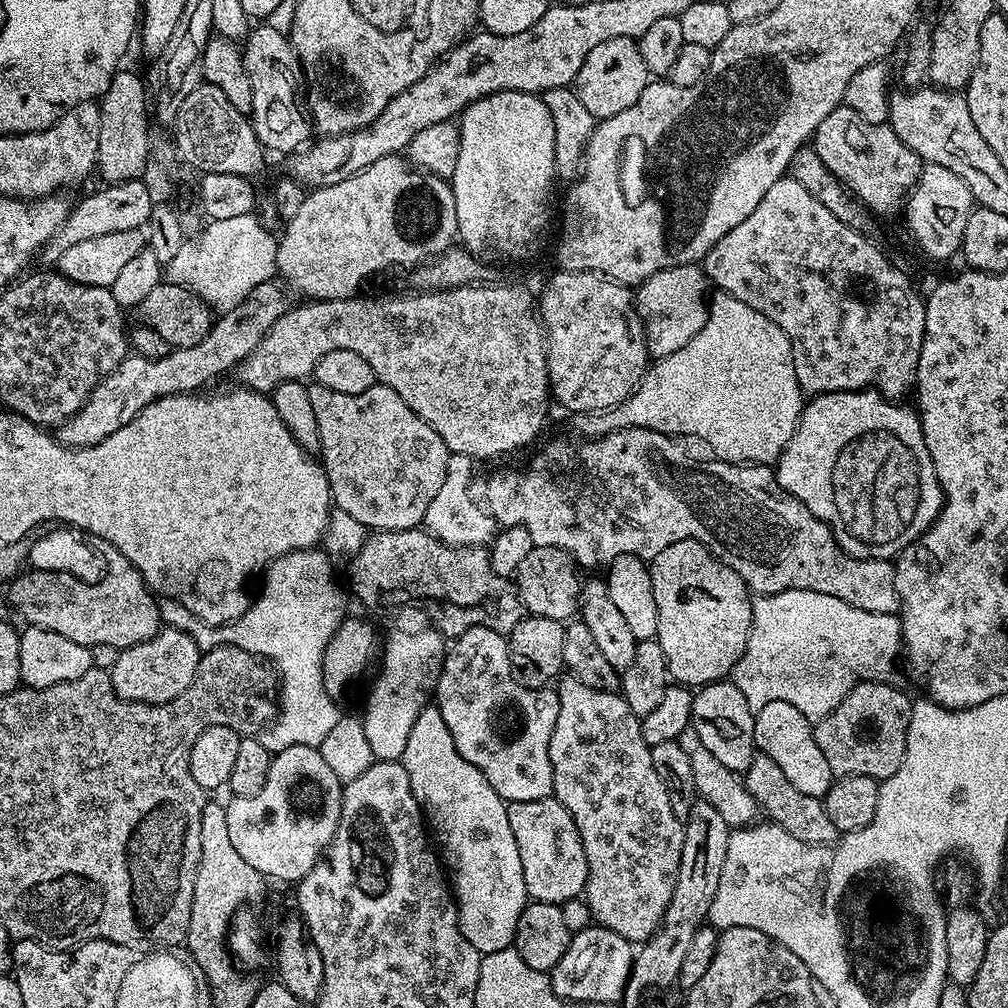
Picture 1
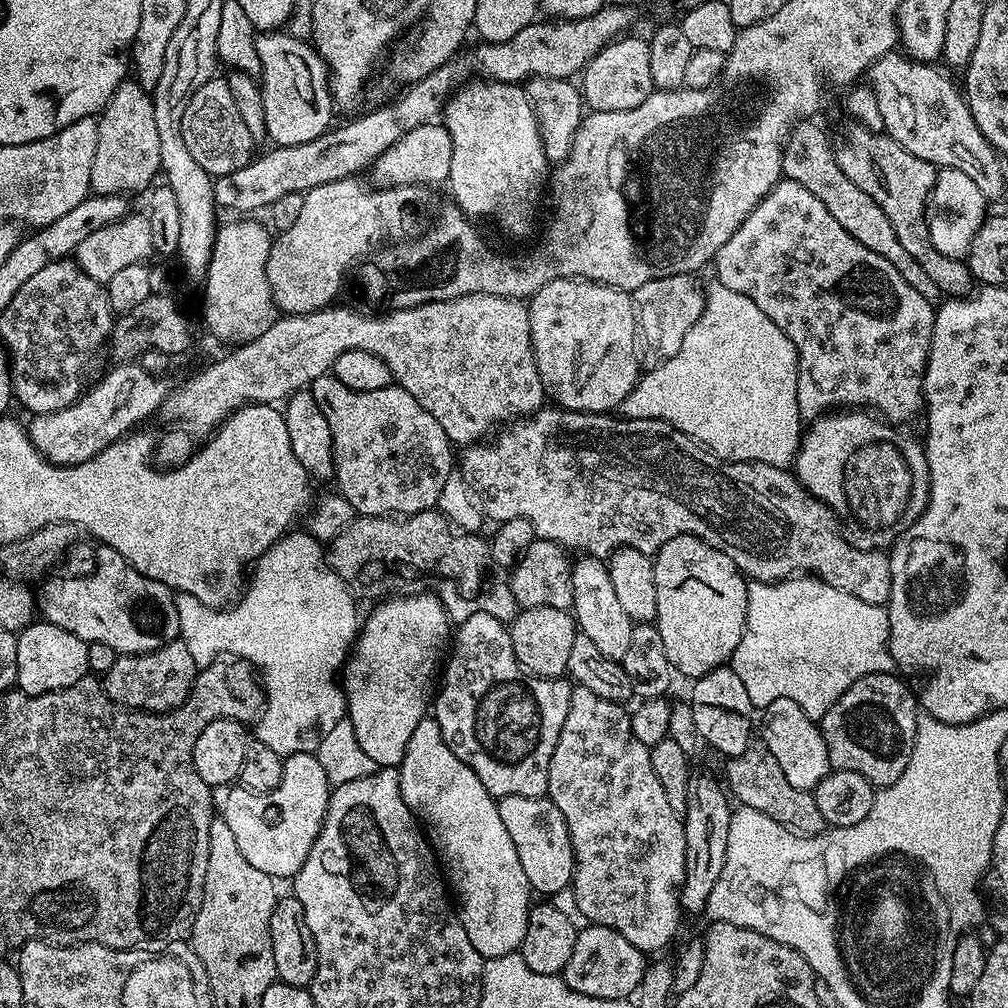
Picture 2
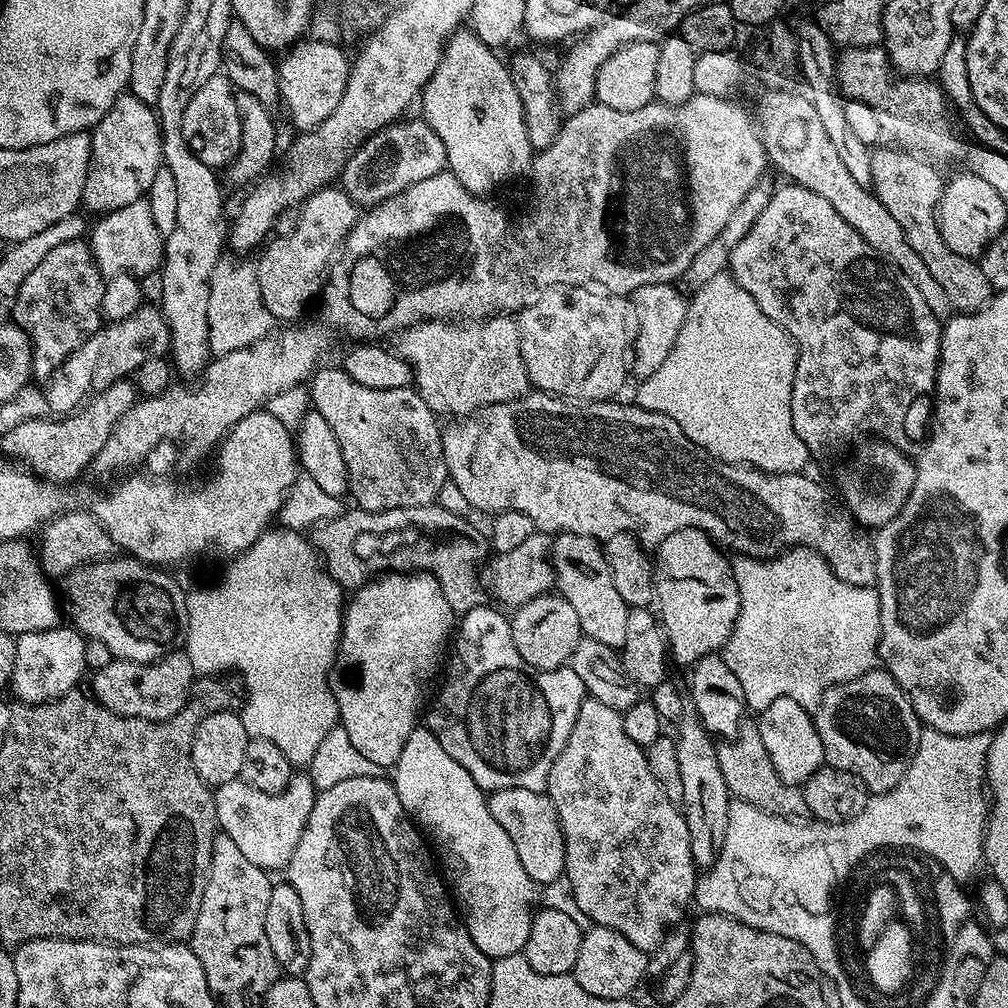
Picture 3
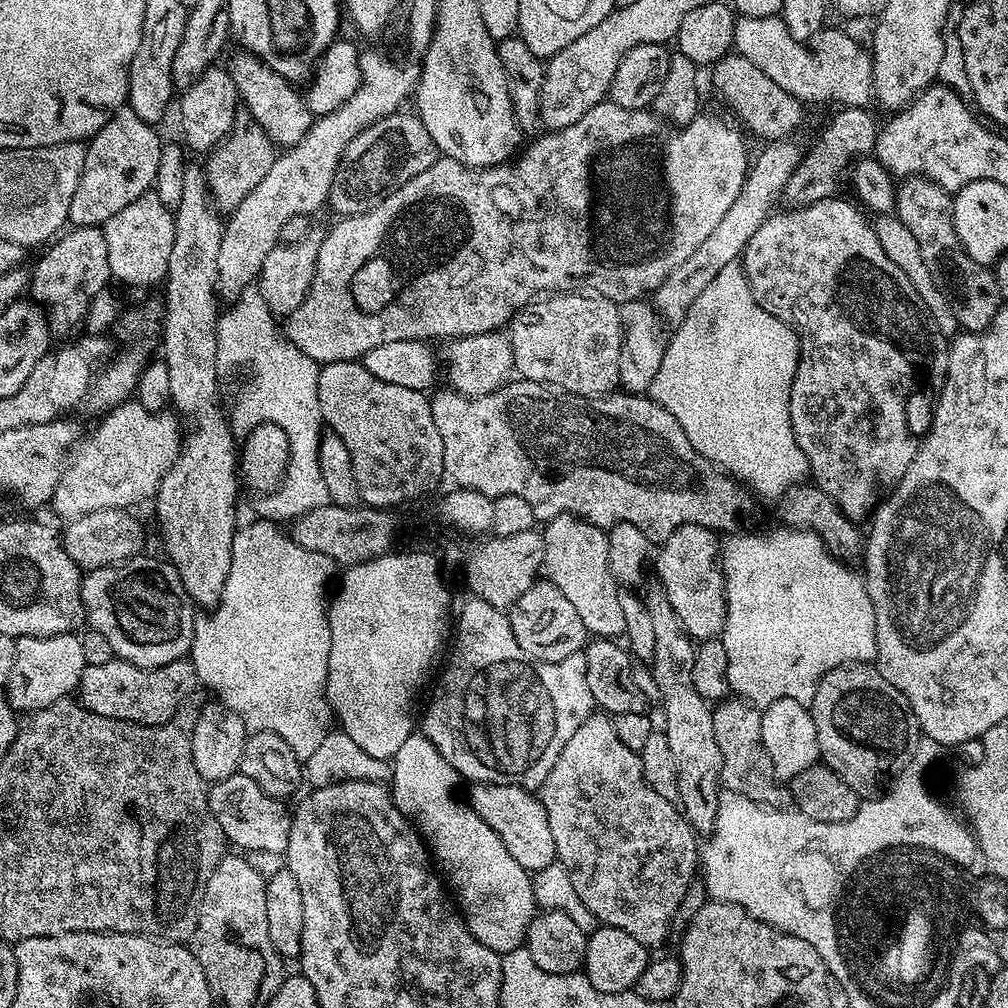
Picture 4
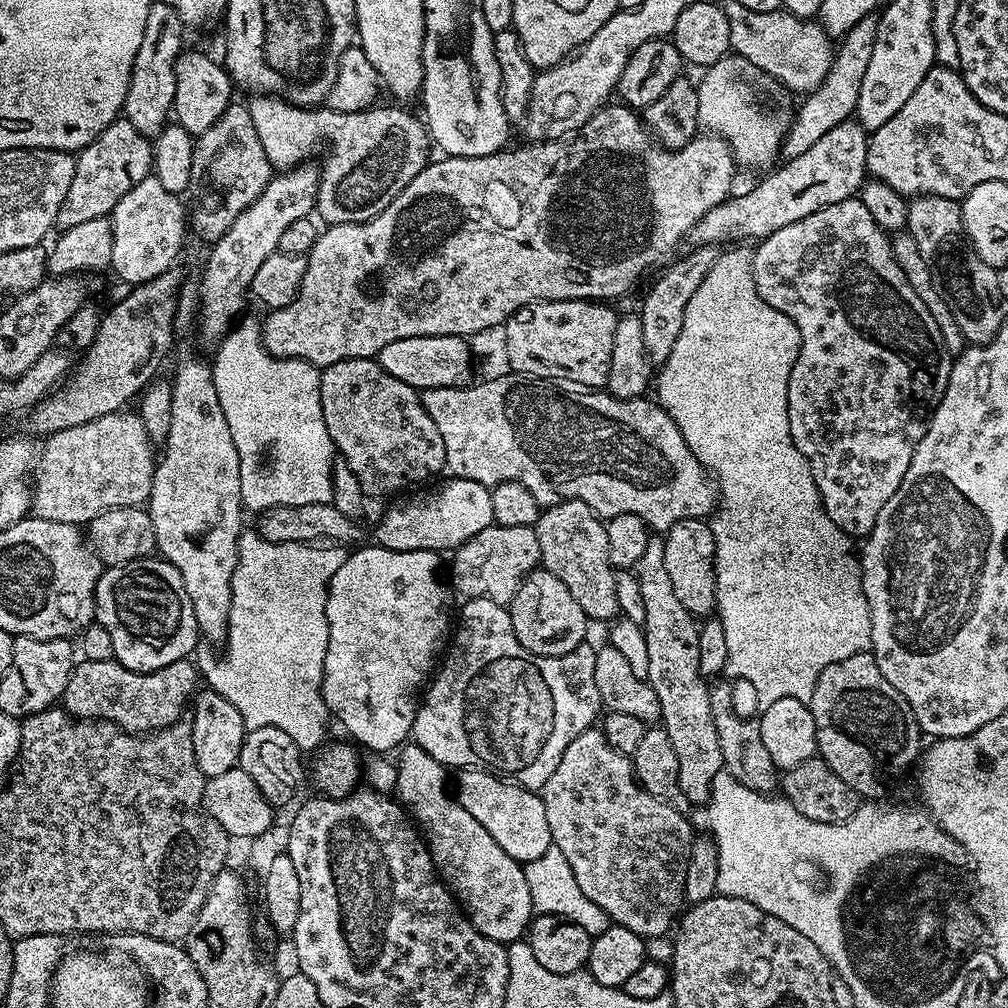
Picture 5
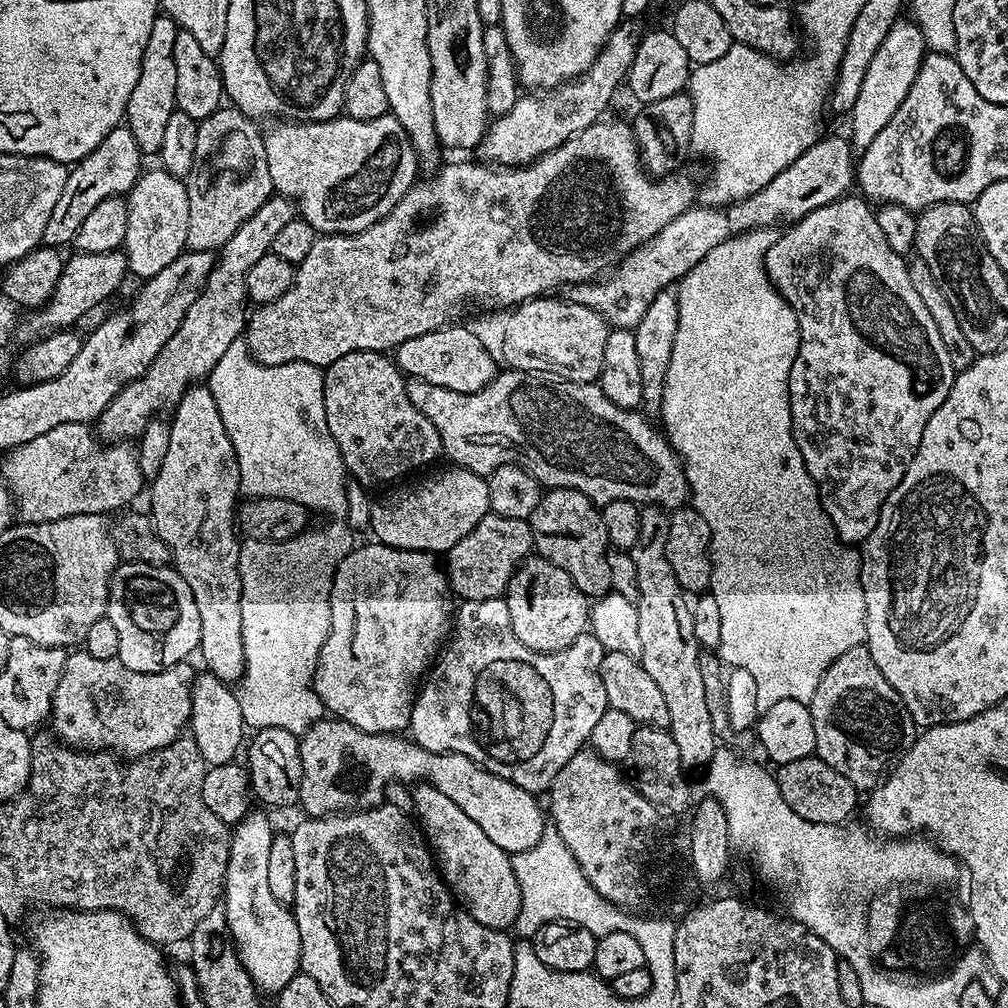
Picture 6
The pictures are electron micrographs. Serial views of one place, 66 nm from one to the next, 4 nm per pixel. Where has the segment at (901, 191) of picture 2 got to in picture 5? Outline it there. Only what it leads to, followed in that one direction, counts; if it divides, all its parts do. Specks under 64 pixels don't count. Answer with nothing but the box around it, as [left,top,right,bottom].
[906,196,1006,345]

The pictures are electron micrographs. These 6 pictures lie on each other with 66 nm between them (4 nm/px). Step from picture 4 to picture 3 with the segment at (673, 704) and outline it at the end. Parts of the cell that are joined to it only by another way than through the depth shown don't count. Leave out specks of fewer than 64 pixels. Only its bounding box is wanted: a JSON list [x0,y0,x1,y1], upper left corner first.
[674,714,730,870]

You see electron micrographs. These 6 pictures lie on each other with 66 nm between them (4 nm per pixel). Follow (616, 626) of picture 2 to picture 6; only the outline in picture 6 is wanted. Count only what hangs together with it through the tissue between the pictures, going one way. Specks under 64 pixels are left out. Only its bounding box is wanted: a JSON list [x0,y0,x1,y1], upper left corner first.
[531,486,612,598]

